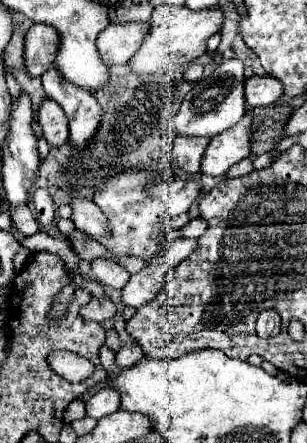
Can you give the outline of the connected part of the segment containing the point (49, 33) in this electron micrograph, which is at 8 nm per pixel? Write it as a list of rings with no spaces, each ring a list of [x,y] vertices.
[[[32,24],[24,36],[24,64],[30,78],[40,78],[54,66],[58,52],[58,34],[52,26]]]

